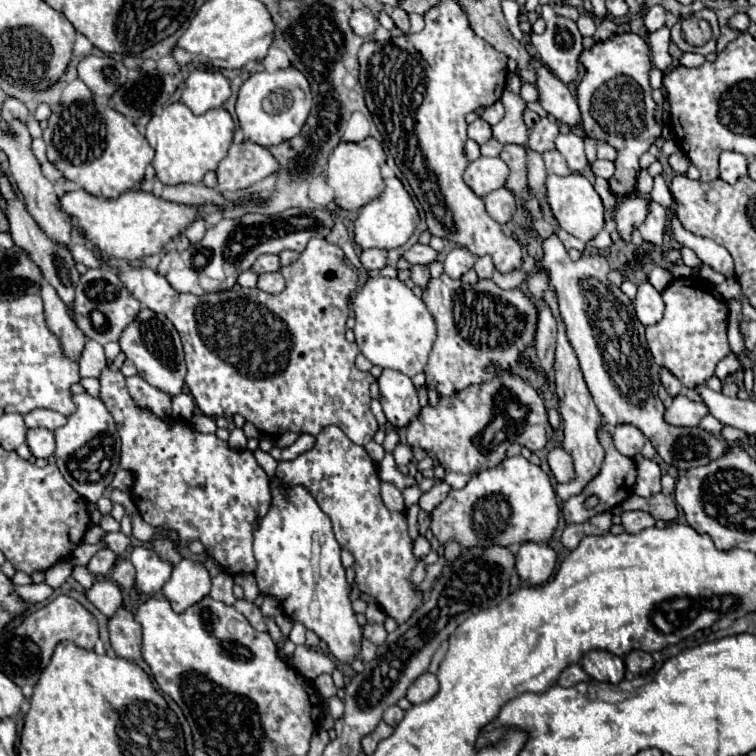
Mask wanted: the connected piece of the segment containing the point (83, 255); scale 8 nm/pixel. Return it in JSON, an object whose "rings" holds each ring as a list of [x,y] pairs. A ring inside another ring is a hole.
{"rings":[[[76,244],[72,246],[72,254],[74,254],[74,260],[88,266],[88,268],[100,268],[102,266],[102,260],[86,246],[86,244]]]}

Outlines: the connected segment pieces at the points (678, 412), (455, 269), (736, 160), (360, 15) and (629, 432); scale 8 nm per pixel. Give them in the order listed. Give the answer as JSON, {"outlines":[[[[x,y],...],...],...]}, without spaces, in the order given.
{"outlines":[[[[678,394],[672,404],[666,408],[666,422],[674,426],[698,426],[700,420],[708,414],[708,406],[704,402],[692,402],[686,396]]],[[[454,248],[444,260],[444,272],[452,278],[460,278],[474,266],[474,256],[466,248]]],[[[738,152],[720,154],[720,178],[728,184],[734,184],[738,178],[748,174],[748,160]]],[[[360,8],[360,10],[354,10],[352,12],[350,24],[352,24],[352,30],[358,36],[366,38],[366,36],[372,36],[374,34],[374,30],[378,26],[378,20],[376,20],[376,16],[368,8]]],[[[622,424],[622,426],[616,426],[612,440],[614,440],[614,446],[616,446],[618,452],[622,452],[624,456],[632,458],[632,456],[642,452],[646,436],[636,426]]]]}

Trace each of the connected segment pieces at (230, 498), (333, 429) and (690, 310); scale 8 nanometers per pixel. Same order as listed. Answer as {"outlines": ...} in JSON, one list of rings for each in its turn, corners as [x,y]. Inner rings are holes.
{"outlines":[[[[106,366],[100,374],[102,386],[102,402],[108,412],[114,416],[118,434],[122,440],[122,460],[120,468],[130,470],[134,474],[132,498],[142,514],[142,518],[150,526],[168,526],[180,534],[182,544],[186,546],[190,540],[200,540],[210,556],[226,568],[228,574],[252,574],[256,570],[256,560],[252,554],[252,524],[268,512],[268,504],[272,502],[268,476],[258,466],[254,454],[250,450],[230,450],[226,442],[222,442],[216,434],[202,434],[192,430],[184,422],[164,422],[156,418],[150,410],[138,408],[130,398],[124,376],[120,370]]],[[[328,426],[316,436],[312,450],[300,454],[296,460],[278,462],[276,478],[286,488],[308,488],[322,512],[332,520],[340,548],[352,552],[360,592],[376,598],[378,606],[394,618],[396,624],[404,624],[424,598],[410,580],[420,558],[412,552],[414,540],[406,530],[406,514],[392,512],[382,504],[380,478],[364,446],[354,444],[338,426]]],[[[702,278],[674,280],[662,296],[666,302],[664,318],[646,328],[650,352],[656,364],[668,368],[684,386],[694,388],[698,384],[706,384],[706,380],[714,374],[716,364],[730,354],[726,340],[728,306],[724,298]]]]}

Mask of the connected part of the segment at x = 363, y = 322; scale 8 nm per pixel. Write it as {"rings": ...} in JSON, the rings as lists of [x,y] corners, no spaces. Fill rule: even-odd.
{"rings":[[[370,274],[366,284],[354,294],[352,308],[356,318],[356,344],[374,366],[390,368],[410,378],[424,370],[436,340],[436,324],[422,298],[414,296],[404,282],[398,278]]]}

